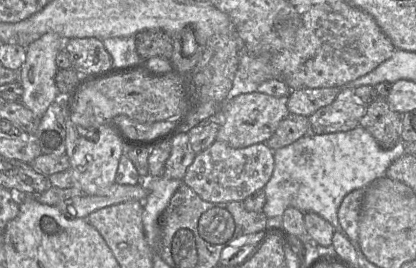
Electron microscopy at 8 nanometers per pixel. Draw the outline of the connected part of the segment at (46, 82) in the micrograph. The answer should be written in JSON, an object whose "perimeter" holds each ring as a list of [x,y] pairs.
{"perimeter":[[[46,33],[26,47],[26,60],[18,71],[23,87],[21,102],[39,119],[48,107],[60,100],[55,76],[56,57],[63,49],[64,39],[56,33]]]}

